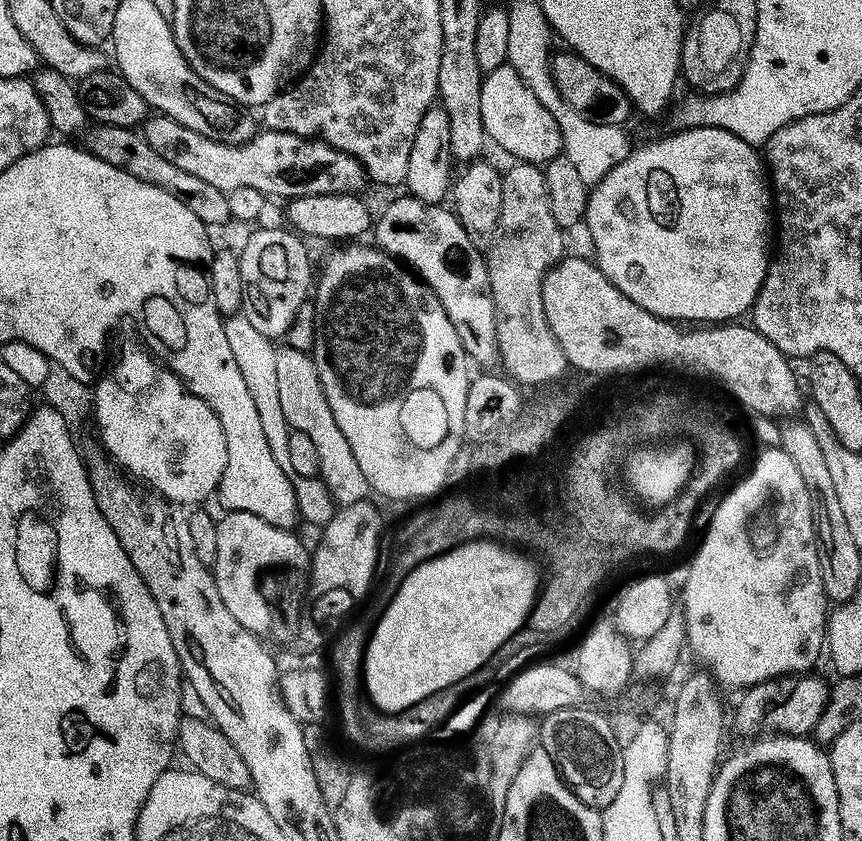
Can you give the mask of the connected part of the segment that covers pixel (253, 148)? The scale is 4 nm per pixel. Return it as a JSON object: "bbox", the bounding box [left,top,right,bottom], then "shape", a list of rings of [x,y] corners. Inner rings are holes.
{"bbox":[142,114,370,198],"shape":[[[159,114],[144,120],[142,135],[166,162],[178,166],[178,170],[186,170],[186,174],[194,174],[194,178],[202,178],[202,182],[210,182],[210,186],[218,186],[223,192],[250,186],[268,198],[318,194],[355,196],[370,184],[366,170],[353,156],[310,136],[260,130],[253,140],[244,144],[223,144],[195,130],[186,130],[186,126]]]}

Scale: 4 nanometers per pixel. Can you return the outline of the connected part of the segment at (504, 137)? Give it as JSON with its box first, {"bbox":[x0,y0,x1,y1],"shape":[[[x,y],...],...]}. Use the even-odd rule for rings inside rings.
{"bbox":[480,63,563,166],"shape":[[[508,63],[498,66],[496,70],[483,73],[480,82],[482,96],[482,122],[484,134],[504,152],[516,156],[517,161],[525,164],[543,166],[554,157],[561,155],[563,138],[559,132],[558,122],[538,98],[518,78],[516,71]]]}

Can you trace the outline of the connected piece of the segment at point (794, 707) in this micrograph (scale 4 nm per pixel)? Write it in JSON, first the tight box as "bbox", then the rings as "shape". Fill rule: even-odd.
{"bbox":[736,674,829,738],"shape":[[[816,674],[779,676],[777,680],[753,684],[741,695],[744,697],[736,708],[736,728],[742,735],[748,736],[744,738],[757,734],[807,737],[815,729],[818,718],[822,718],[822,710],[828,701],[828,689],[829,685],[823,684]]]}

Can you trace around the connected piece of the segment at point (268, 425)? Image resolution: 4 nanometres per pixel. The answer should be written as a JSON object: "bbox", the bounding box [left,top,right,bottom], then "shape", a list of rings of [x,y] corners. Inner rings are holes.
{"bbox":[224,314,334,526],"shape":[[[232,314],[224,321],[226,342],[230,342],[230,350],[234,350],[234,358],[238,361],[238,370],[242,370],[242,378],[246,378],[246,386],[250,389],[250,398],[254,398],[254,407],[258,410],[258,419],[262,422],[262,434],[266,434],[266,442],[270,442],[270,454],[274,454],[274,462],[282,466],[282,470],[292,477],[292,485],[296,491],[296,511],[308,524],[323,526],[334,515],[334,501],[328,487],[319,478],[307,480],[301,476],[294,476],[294,469],[290,467],[290,457],[286,447],[286,438],[290,431],[286,422],[286,414],[282,414],[282,406],[278,399],[278,373],[274,367],[277,345],[269,337],[258,334],[254,326],[243,314]]]}

